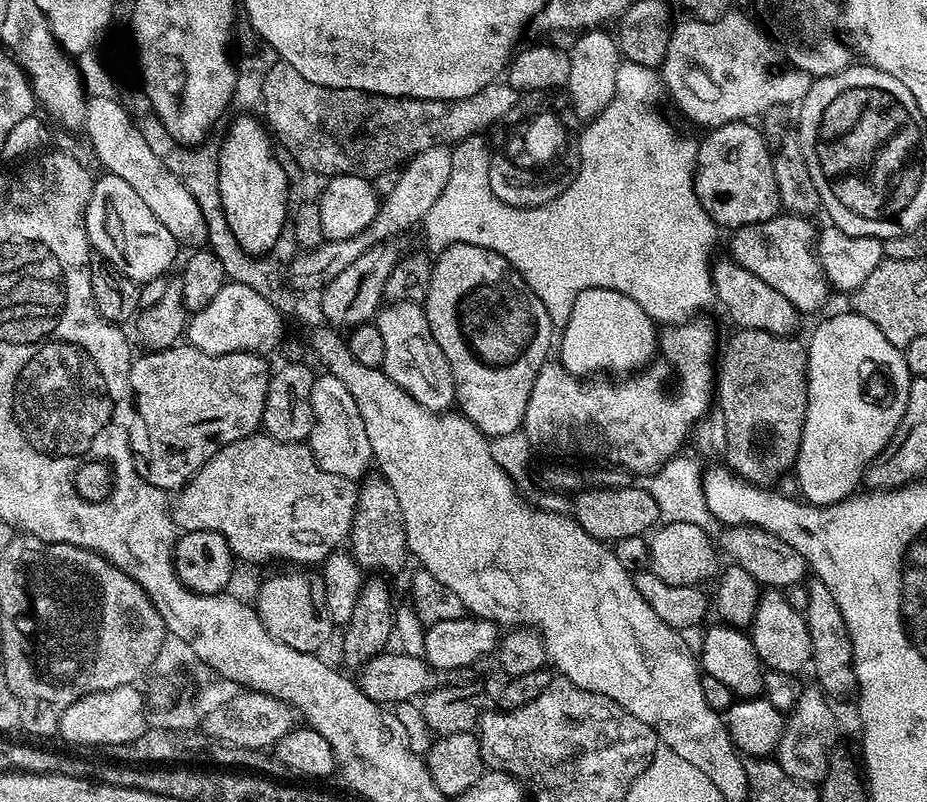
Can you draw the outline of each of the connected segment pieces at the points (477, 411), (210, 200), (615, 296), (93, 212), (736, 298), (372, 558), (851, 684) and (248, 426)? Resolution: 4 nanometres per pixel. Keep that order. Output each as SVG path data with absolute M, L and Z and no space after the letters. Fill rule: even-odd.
M452 244L435 257L430 278L430 290L426 294L422 307L430 322L430 334L434 334L434 342L438 342L442 354L446 354L446 362L450 362L450 370L456 387L455 407L458 409L459 415L474 422L477 430L489 438L521 431L526 414L526 402L530 402L530 390L534 390L534 382L538 378L542 366L549 359L548 351L551 348L553 351L554 348L554 329L550 322L550 314L546 314L546 306L542 302L542 298L538 298L538 294L534 294L534 290L530 290L530 286L526 286L524 279L514 271L510 262L506 262L506 258L502 258L502 254L498 254L494 250L486 250L482 246Z
M215 153L205 157L204 154L198 154L195 160L184 162L174 162L174 170L182 170L179 179L186 186L196 201L198 201L200 209L203 210L203 218L207 226L207 245L209 249L218 257L224 275L233 283L248 285L258 290L264 295L269 295L270 276L272 270L266 260L257 260L243 252L238 246L237 239L234 238L233 232L226 222L225 212L221 208L221 194L218 190L218 174L217 174L218 158ZM184 164L184 166L182 166Z
M587 288L574 298L570 322L566 322L558 336L558 352L559 348L558 363L575 376L588 378L593 374L612 374L608 372L636 374L647 369L644 367L648 359L657 355L658 325L634 298L618 294L618 290Z
M107 174L101 175L101 177L101 180L99 177L93 183L90 202L86 206L84 225L88 231L89 244L99 255L101 252L105 256L103 259L115 271L130 278L138 286L168 274L172 263L176 260L176 248L178 249L178 242L174 238L174 234L170 234L170 230L166 230L166 226L162 226L162 222L158 222L158 218L154 218L154 213L147 208L146 202L142 202L142 198L138 198L137 192L123 178Z
M731 258L717 259L711 265L712 287L715 299L720 300L724 312L733 320L736 328L749 328L750 330L766 330L770 334L779 336L792 336L795 333L798 313L796 307L787 300L778 290L773 290L758 278L758 274L750 274L746 266L738 266Z
M369 474L359 481L356 493L358 502L352 519L352 530L347 539L351 554L365 573L379 574L384 578L396 576L407 566L408 560L410 564L410 553L402 505L394 494L394 486L390 486L388 479L382 475Z
M809 579L808 601L802 604L804 620L810 630L810 646L812 647L811 667L816 667L816 680L821 692L833 701L844 700L857 691L856 675L852 665L852 643L846 630L846 618L842 618L842 610L838 610L838 602L834 602L834 594L826 590L821 580Z
M187 342L143 354L133 359L128 385L148 440L133 439L132 451L140 477L172 494L192 480L222 446L253 435L263 425L270 367L258 352L215 356Z

